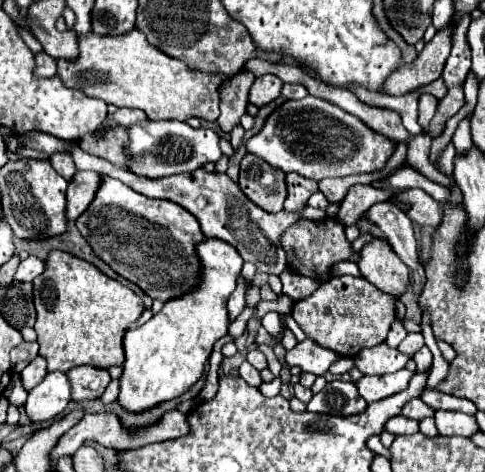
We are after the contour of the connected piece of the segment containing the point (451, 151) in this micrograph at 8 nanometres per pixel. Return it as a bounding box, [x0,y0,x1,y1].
[439,141,456,176]

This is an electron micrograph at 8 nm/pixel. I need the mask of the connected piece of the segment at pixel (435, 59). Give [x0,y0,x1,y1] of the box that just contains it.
[385,25,451,95]

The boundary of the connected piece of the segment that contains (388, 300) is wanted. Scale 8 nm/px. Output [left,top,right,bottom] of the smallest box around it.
[291,277,395,357]

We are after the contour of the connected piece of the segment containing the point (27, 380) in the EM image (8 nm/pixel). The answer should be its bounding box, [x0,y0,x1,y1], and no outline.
[21,357,47,391]

